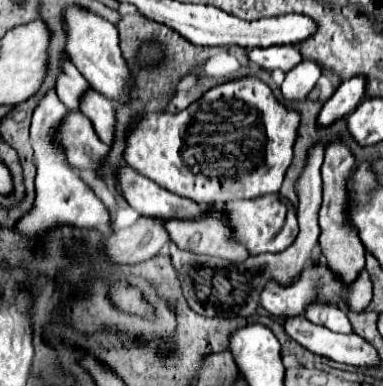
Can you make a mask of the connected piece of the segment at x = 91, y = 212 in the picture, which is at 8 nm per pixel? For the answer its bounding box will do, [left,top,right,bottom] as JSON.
[16,90,110,248]

